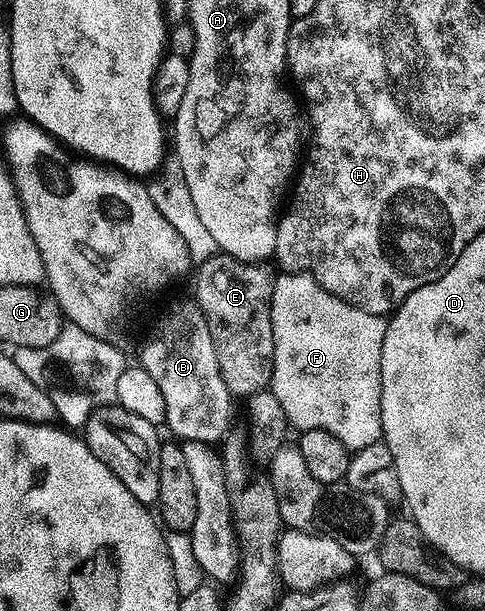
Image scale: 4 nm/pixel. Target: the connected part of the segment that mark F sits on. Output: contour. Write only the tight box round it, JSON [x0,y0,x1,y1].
[269,272,387,453]

